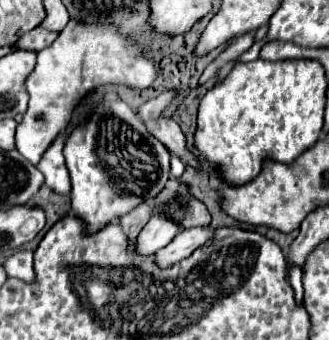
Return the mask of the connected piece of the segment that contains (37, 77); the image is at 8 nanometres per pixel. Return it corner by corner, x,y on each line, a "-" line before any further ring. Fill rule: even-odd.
71,20
49,48
37,52
37,66
27,78
27,92
31,96
29,108
21,124
17,126
17,152
25,156
31,164
39,164
43,152
67,126
73,108
83,94
99,84
127,84
131,88
143,90
153,84
155,76
157,70
153,62
141,54
139,46
121,36
115,26
77,24
75,20
-
55,70
57,74
53,74

